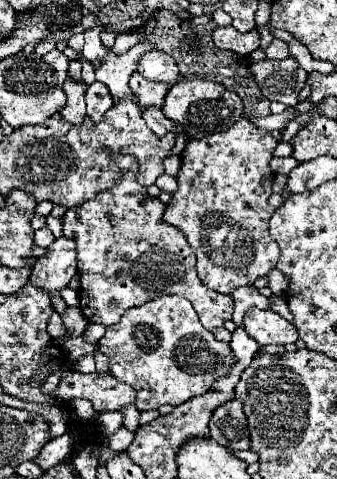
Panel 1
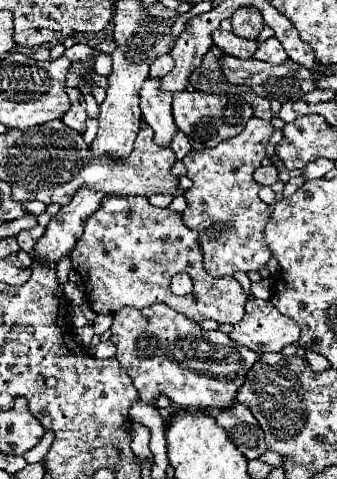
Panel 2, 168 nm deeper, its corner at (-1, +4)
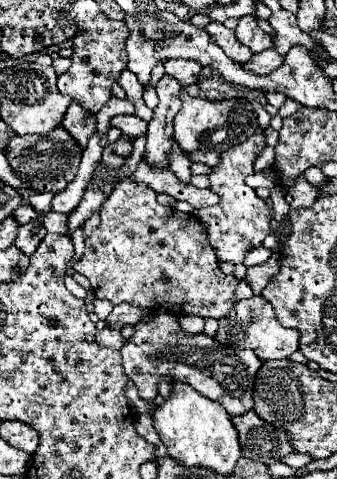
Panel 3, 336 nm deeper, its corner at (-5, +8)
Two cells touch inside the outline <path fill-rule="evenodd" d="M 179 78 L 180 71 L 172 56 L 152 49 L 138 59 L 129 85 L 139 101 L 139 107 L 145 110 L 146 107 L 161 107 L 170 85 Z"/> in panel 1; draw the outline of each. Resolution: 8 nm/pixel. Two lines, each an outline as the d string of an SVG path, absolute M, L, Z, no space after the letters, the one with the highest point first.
M156 49L149 50L140 56L136 64L136 72L142 74L146 80L167 82L170 85L181 78L178 65L172 56Z
M134 72L129 78L131 91L139 101L139 107L145 110L146 107L161 107L164 103L166 92L170 84L167 82L154 82L146 80L142 74Z

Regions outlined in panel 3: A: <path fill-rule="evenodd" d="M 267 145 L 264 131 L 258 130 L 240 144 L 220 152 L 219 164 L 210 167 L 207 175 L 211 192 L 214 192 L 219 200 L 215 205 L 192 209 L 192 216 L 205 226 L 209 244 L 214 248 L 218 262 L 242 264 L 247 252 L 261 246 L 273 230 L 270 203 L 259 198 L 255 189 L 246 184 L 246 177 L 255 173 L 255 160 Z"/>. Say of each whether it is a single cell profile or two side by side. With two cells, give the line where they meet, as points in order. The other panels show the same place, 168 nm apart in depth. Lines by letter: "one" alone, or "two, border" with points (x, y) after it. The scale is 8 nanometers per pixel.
A: one

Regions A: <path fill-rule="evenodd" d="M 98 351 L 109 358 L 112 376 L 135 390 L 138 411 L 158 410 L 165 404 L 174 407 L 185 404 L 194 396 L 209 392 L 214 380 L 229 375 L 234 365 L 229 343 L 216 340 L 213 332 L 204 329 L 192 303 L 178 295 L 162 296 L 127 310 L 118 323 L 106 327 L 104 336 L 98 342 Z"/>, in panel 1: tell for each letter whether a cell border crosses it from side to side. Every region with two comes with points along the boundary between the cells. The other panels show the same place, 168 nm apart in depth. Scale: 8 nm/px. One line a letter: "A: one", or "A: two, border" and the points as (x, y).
A: one

